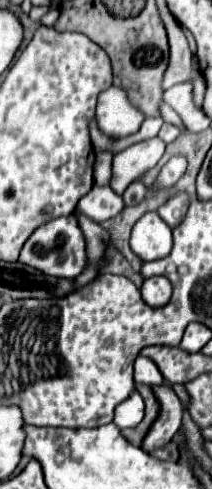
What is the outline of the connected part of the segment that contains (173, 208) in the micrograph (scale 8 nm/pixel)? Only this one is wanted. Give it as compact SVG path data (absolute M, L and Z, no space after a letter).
M177 194L171 200L167 200L157 212L159 212L159 216L163 216L163 220L171 228L175 228L175 224L179 224L179 220L183 220L183 216L187 214L189 204L191 204L191 200L187 194Z

